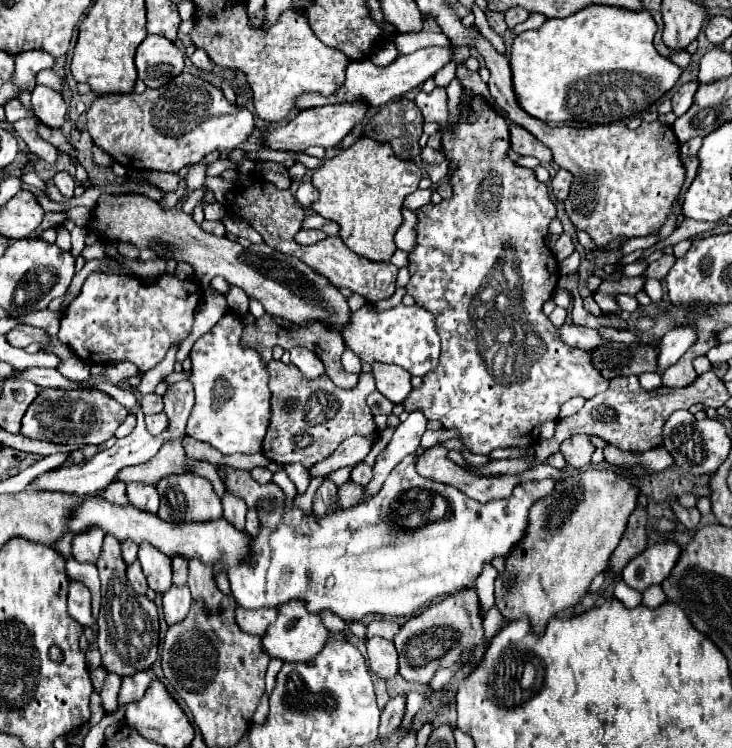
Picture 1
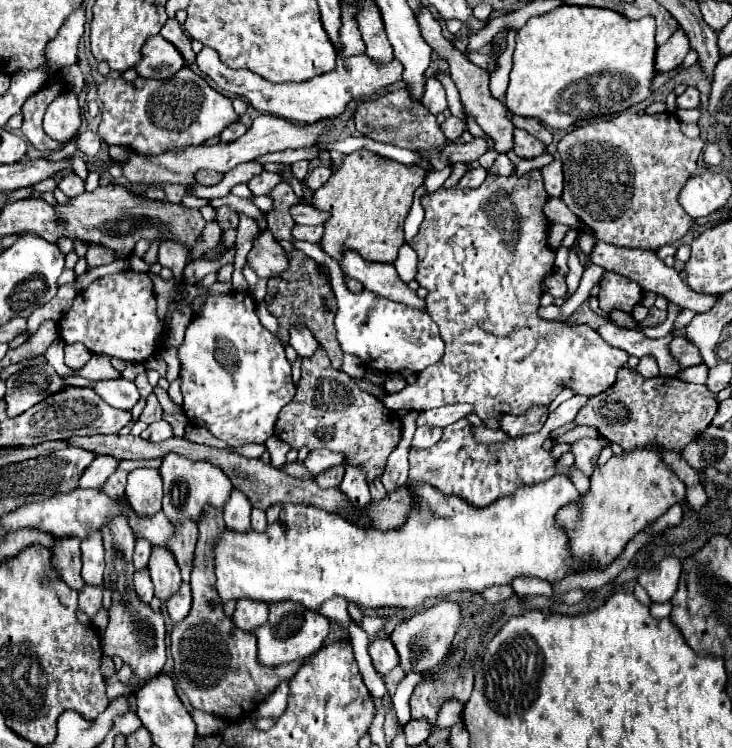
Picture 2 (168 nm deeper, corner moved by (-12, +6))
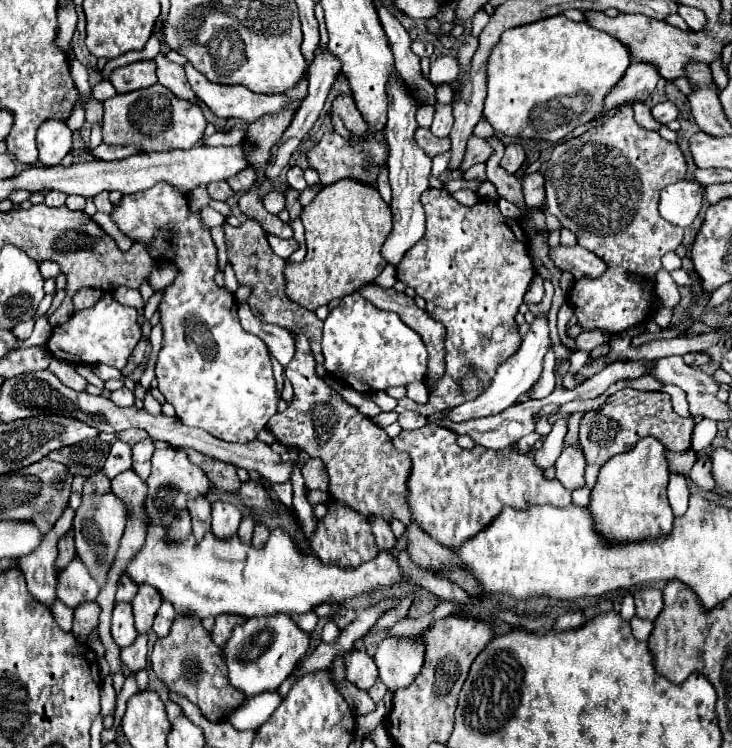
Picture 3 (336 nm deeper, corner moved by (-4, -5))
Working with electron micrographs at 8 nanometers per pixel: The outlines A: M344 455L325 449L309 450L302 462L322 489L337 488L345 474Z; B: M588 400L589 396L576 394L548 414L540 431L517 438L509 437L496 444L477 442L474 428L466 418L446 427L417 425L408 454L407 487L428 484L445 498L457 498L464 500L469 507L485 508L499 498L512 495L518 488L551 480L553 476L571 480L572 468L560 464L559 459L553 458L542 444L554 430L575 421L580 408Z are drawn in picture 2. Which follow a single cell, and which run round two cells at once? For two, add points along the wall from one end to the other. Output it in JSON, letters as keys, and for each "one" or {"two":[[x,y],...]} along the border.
{"A":{"two":[[343,465],[335,464],[327,467],[313,477]]},"B":{"two":[[443,427],[440,439],[435,443],[420,446],[411,445]]}}

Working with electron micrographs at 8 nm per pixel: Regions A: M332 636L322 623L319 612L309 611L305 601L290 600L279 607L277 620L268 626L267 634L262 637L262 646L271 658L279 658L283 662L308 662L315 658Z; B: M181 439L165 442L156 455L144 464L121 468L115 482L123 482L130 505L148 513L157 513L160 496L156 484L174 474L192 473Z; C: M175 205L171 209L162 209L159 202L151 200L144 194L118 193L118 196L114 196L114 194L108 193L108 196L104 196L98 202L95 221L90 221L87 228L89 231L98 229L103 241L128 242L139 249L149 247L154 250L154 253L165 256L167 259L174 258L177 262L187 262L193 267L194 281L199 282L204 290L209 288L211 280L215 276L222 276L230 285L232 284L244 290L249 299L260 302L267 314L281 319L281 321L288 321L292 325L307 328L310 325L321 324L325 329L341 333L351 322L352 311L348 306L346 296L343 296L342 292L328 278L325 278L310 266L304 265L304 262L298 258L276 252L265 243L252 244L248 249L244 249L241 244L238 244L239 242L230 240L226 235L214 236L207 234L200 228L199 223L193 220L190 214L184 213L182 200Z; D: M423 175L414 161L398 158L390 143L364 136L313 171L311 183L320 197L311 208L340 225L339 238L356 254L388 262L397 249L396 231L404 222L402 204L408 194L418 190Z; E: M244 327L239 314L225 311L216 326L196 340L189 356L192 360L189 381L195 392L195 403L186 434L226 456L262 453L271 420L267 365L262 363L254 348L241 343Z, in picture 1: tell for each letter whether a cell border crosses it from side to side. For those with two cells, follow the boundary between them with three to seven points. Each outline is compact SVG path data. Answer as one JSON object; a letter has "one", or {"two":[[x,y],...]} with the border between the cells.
{"A":"one","B":{"two":[[127,485],[131,481],[140,481],[144,484],[154,485]]},"C":"one","D":"one","E":"one"}

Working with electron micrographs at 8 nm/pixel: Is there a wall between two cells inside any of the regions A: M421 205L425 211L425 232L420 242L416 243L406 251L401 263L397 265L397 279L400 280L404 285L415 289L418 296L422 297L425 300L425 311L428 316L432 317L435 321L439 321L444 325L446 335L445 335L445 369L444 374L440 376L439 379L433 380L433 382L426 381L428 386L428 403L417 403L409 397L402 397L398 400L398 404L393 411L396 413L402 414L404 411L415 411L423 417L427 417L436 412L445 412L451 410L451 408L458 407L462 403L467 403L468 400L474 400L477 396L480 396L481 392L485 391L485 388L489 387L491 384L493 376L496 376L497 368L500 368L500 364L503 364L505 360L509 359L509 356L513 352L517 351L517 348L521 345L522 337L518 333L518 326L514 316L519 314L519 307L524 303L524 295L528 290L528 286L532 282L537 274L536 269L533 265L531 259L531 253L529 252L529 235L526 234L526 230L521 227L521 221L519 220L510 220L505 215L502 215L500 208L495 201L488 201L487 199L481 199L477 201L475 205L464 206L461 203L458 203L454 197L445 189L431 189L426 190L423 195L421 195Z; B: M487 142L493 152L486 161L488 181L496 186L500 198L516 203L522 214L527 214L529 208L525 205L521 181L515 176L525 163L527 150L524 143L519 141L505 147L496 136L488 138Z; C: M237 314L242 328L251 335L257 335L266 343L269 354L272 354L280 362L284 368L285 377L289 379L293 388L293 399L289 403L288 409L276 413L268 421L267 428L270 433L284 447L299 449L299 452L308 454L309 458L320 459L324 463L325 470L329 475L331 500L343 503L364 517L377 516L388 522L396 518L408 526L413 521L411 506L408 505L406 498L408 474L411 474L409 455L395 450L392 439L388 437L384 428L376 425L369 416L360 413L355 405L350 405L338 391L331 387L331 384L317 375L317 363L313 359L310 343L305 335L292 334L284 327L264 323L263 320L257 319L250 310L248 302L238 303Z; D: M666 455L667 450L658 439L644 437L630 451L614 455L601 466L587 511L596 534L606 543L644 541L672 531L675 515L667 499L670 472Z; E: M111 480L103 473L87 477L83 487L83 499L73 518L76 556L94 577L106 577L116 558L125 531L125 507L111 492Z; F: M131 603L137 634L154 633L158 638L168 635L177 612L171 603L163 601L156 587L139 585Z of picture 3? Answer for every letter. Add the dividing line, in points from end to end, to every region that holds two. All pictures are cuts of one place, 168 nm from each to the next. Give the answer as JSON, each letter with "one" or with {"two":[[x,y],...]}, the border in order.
{"A":"one","B":{"two":[[505,147],[500,165],[507,172],[514,174]]},"C":{"two":[[294,334],[295,350],[285,368]]},"D":"one","E":{"two":[[111,492],[97,494],[83,494]]},"F":{"two":[[164,601],[155,612],[151,627],[152,632]]}}

